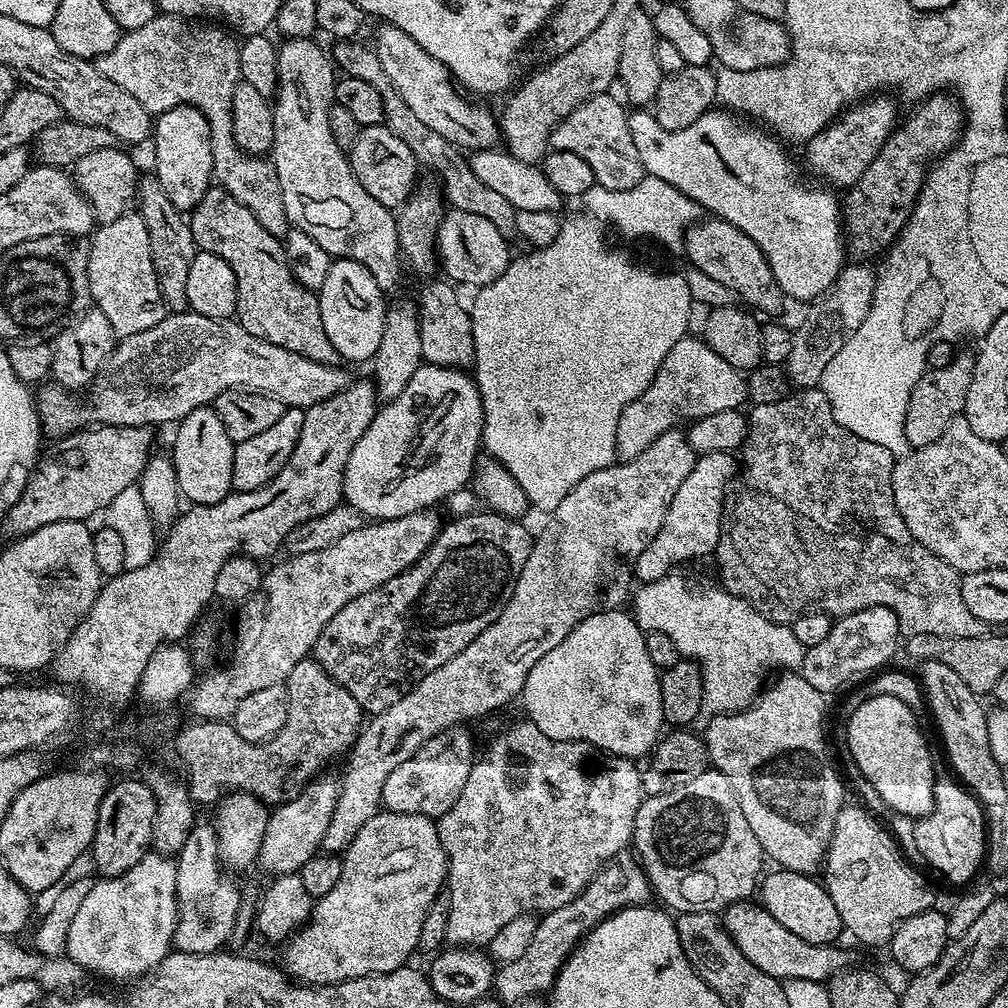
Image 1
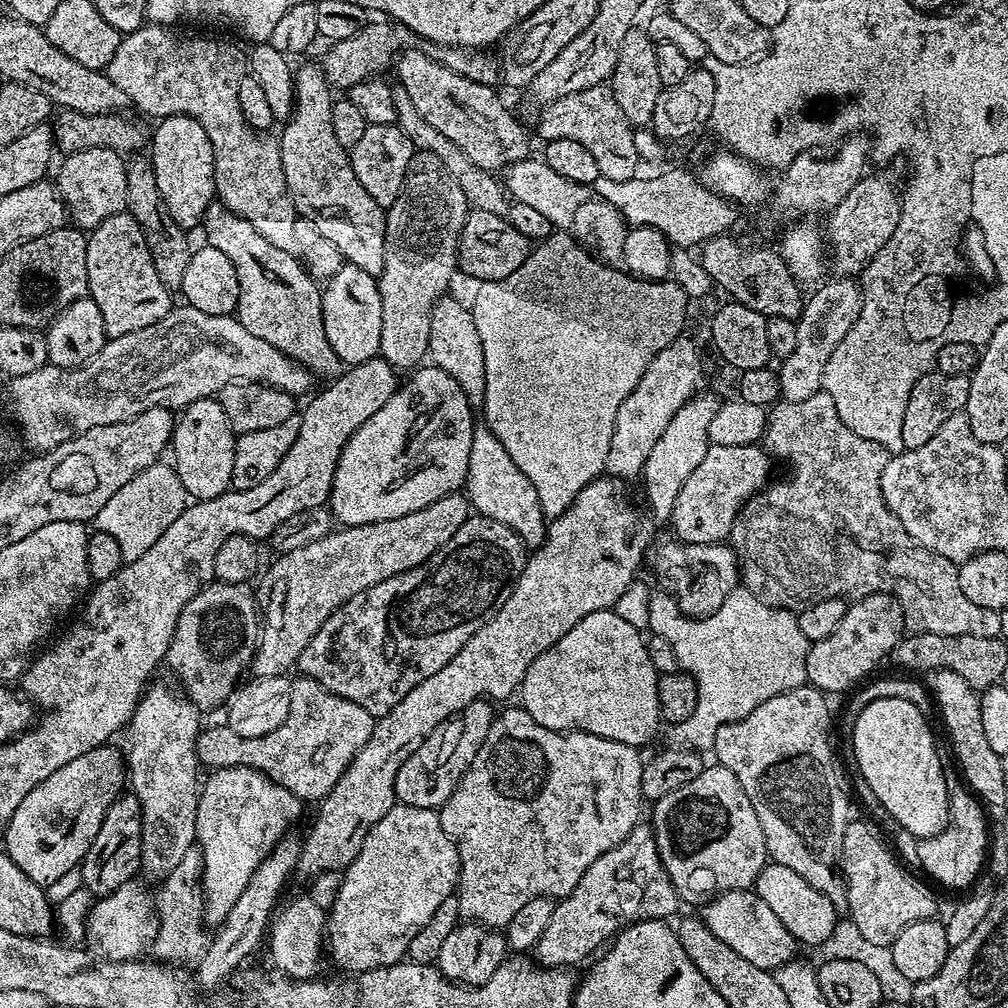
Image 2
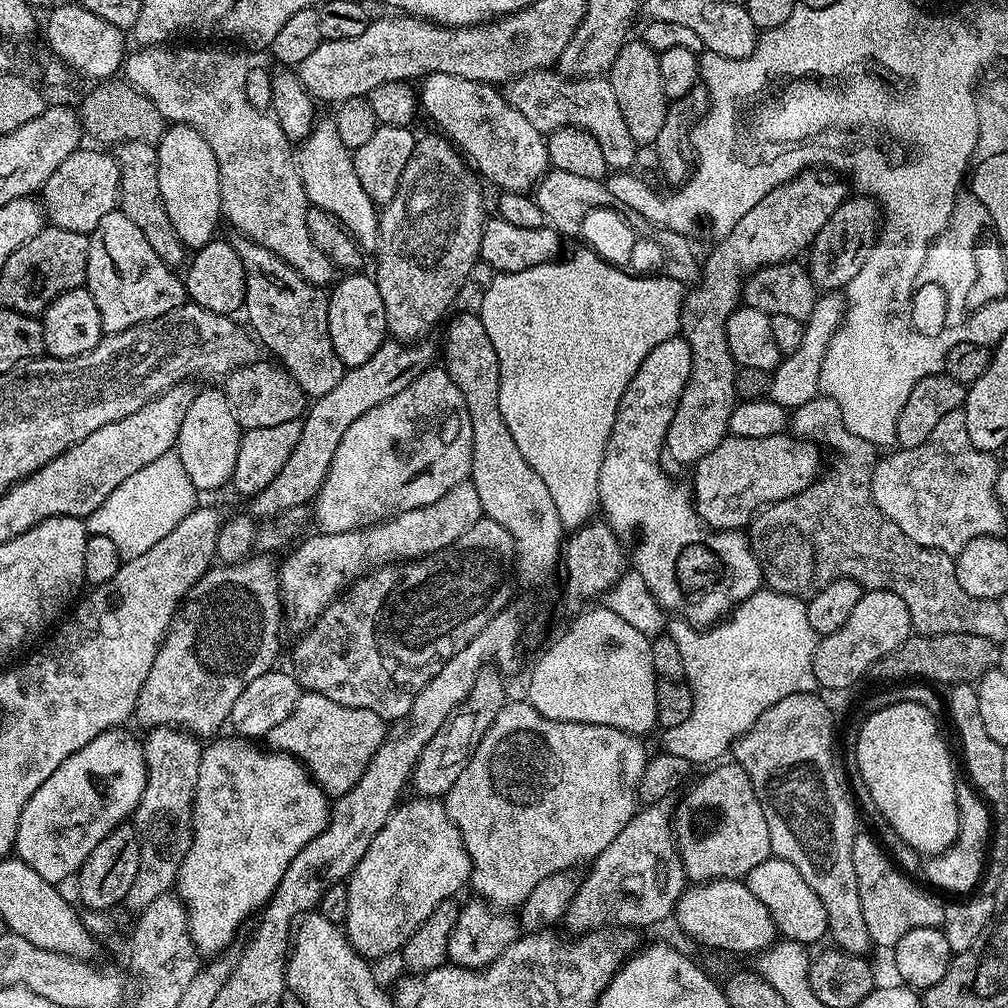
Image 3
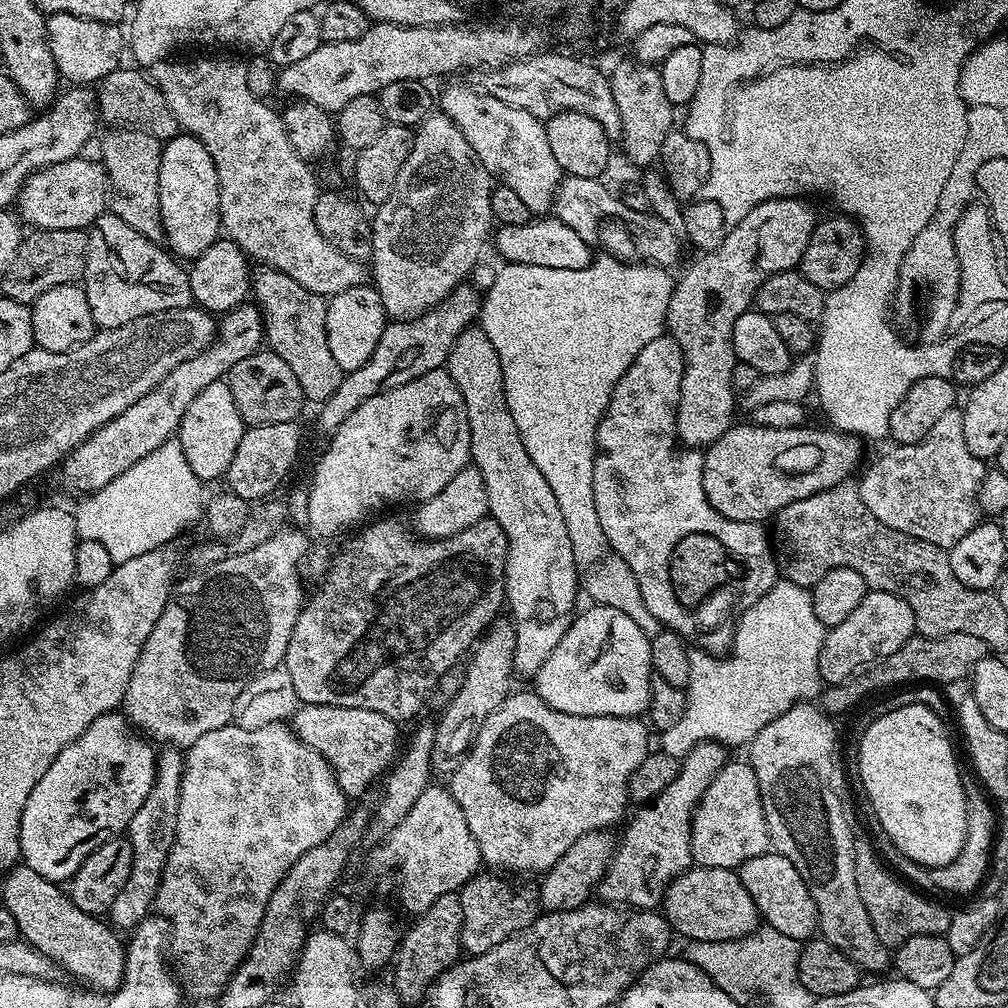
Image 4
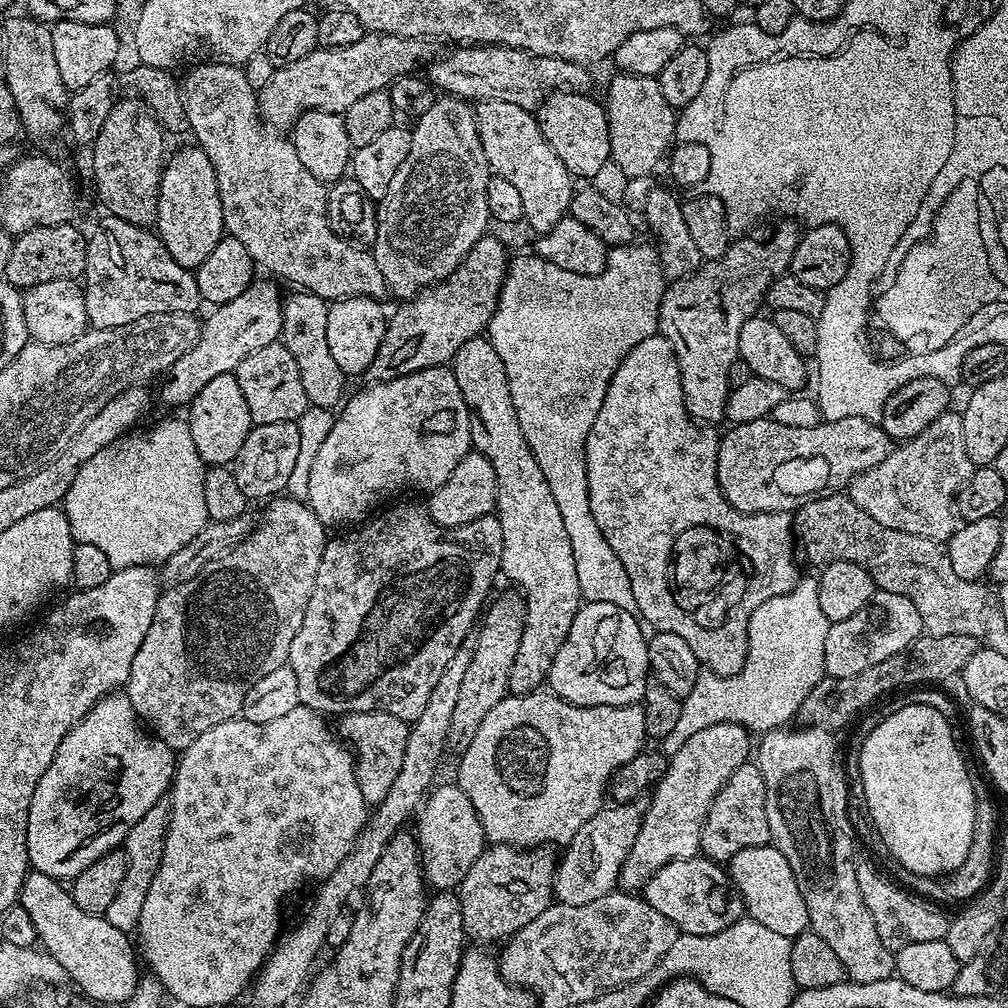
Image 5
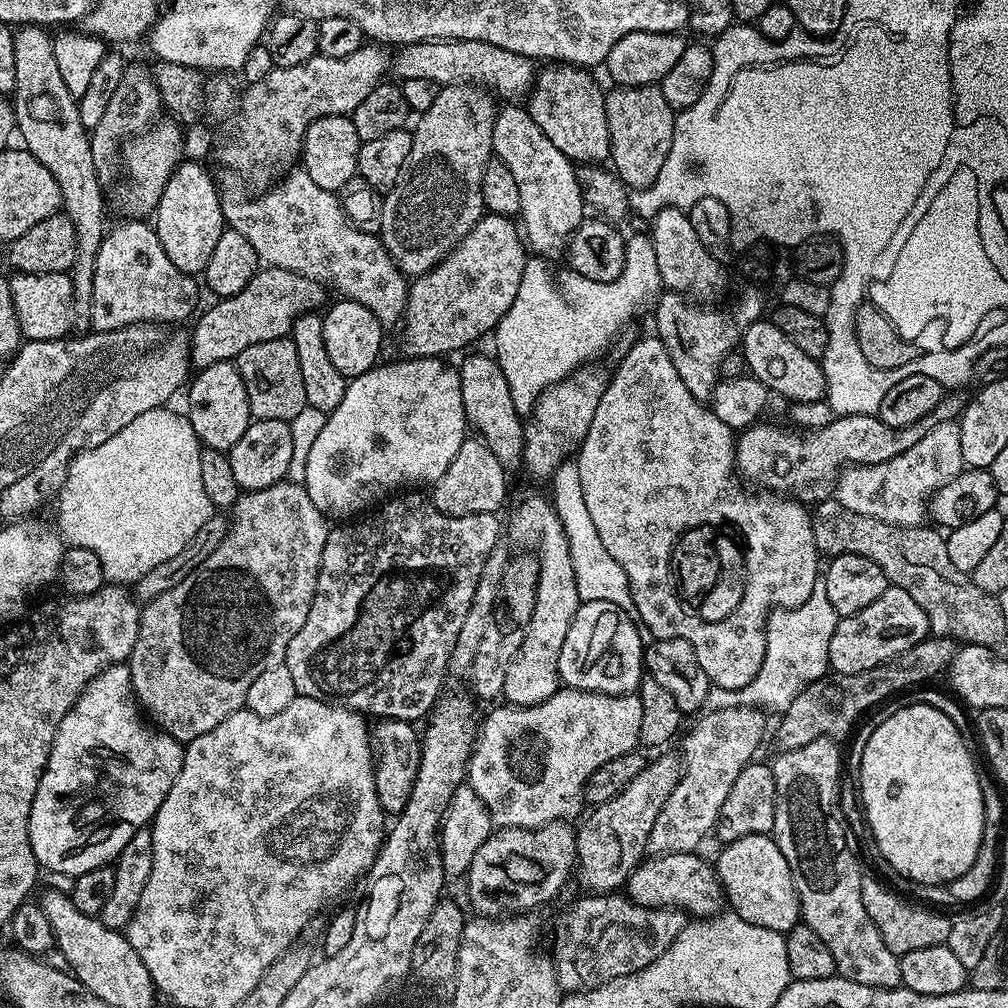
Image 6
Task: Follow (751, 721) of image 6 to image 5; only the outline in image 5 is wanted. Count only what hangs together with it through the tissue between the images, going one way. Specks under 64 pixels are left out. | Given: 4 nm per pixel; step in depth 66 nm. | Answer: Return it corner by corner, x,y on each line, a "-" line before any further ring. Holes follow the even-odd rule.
718,722
716,725
706,726
704,730
698,732
698,734
693,734
685,743
683,743
682,748
670,756
668,762
668,769
664,772
664,777
656,783
654,791
651,793
652,801
647,801
644,810
644,821
642,826
638,830
638,838
634,838
634,846
630,846
630,854
626,854
626,862
622,866
620,871
620,879
618,881
619,887
623,889
625,893
632,892
635,890
643,889
644,883
651,878
658,870
662,870
662,866
666,866
670,862
675,860
685,860
691,856
697,855
700,852
700,839
702,838
702,830
704,829
704,819
706,814
710,810
710,806
714,802
714,798
718,794
718,790
722,790
722,786
726,786
726,782
730,778
730,774
734,774
734,770
738,770
738,766
742,766
746,763
750,756
750,748
748,752
748,737
750,737
750,732
748,729
744,728
742,725
738,725
734,722

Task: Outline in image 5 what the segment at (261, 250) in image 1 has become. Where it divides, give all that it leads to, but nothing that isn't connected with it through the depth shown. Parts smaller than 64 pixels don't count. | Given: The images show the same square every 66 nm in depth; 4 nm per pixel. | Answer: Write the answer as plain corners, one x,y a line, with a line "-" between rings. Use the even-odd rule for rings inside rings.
293,291
292,297
284,300
280,340
290,350
298,366
298,375
302,378
302,390
306,390
309,405
314,408
335,409
345,399
344,383
346,377
338,370
338,362
330,355
330,346
326,343
326,314
329,301
313,292

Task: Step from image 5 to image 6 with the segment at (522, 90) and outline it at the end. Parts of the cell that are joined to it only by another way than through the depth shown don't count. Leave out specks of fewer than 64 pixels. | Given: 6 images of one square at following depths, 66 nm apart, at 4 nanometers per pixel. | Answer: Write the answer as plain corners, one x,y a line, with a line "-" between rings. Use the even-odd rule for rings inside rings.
427,40
403,45
397,52
400,52
394,56
397,81
426,78
437,86
475,84
495,94
501,101
504,99
504,102
523,101
532,91
538,71
537,65
528,57
514,54
514,50
502,50
502,46
490,46
490,42

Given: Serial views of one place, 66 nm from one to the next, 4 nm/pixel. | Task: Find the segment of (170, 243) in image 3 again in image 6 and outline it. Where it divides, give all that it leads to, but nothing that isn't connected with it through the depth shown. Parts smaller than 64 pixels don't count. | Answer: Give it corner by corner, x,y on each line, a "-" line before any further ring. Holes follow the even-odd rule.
129,63
122,74
122,82
118,82
109,104
106,105
106,114
102,114
98,126
90,130
90,154
94,154
94,170
101,185
112,186
117,183
122,172
124,144
133,136
147,132
161,112
160,95
152,81
151,71
140,64

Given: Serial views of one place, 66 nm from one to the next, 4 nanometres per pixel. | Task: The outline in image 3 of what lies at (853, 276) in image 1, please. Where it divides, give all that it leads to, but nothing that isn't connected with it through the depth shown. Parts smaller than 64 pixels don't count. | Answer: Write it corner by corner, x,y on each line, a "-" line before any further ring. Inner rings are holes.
828,290
817,295
814,310
808,315
808,319
804,321
802,346
798,346
798,350
794,350
794,354
783,357
775,372
771,373
766,391
767,399
773,400
778,406
791,410
798,406
806,406
806,402
810,402
818,395
820,392
820,375
822,374
822,358
826,358
826,346
830,346
830,338
834,338
838,326
844,323
845,307
845,297
839,291

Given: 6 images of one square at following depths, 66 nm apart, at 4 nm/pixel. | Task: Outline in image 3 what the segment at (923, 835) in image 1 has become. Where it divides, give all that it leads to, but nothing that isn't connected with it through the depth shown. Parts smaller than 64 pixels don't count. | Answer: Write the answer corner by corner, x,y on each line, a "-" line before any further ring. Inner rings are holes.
957,779
956,801
958,802
956,840
945,852
929,856
923,861
922,876
923,879
929,880
927,883
933,889
939,890
941,893
964,892
960,894
968,894
981,883
982,877
985,875
986,857
990,851
990,837
994,832
994,816
984,797
972,787
967,779

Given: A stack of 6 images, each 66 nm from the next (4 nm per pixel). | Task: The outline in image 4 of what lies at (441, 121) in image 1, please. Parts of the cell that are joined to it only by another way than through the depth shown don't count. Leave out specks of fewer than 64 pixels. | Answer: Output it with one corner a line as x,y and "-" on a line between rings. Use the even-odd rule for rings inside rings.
464,84
450,85
441,96
439,93
439,111
445,112
458,126
458,130
462,130
466,142
470,142
482,166
488,173
494,174
495,179
503,187
514,190
514,194
518,194
518,198
526,202
526,206
533,214
551,213
556,202
556,190
560,187
562,173
558,161
554,159
554,153
550,150
550,141
546,139
545,121
534,118
534,114
526,114
526,110
506,106
506,102
498,102
498,98
494,98
479,87
476,88
467,88

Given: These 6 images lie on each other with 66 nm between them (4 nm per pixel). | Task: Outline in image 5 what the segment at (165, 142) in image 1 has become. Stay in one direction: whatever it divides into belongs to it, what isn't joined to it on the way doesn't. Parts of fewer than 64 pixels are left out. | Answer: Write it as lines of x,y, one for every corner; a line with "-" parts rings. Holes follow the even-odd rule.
199,146
191,147
180,148
173,156
171,153
167,157
164,172
160,175
158,214
154,231
166,246
170,258
174,258
174,262
178,262
178,266
195,270
199,264
206,262
210,250
214,250
214,246
218,246
218,242
226,233
222,218
222,198
218,194
218,178
214,174
214,166

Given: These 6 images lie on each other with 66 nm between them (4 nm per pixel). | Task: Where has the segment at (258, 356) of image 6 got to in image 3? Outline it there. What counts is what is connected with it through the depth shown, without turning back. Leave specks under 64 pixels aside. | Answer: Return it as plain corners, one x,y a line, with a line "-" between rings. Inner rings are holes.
249,362
241,368
235,368
222,380
224,397
226,402
230,402
230,410
240,423
241,429
279,426
282,422
300,420
306,411
306,397
304,391
294,382
294,378
279,363
256,363

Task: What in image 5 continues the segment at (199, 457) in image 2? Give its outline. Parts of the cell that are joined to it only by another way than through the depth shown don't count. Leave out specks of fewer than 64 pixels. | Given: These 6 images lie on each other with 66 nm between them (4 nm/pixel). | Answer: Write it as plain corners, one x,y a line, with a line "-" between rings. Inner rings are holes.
231,372
218,374
218,378
206,382
192,403
187,405
186,412
188,429
194,438
194,450
198,450
201,460
208,466
231,465
242,448
242,442
246,442
246,434
254,427
242,386
238,386

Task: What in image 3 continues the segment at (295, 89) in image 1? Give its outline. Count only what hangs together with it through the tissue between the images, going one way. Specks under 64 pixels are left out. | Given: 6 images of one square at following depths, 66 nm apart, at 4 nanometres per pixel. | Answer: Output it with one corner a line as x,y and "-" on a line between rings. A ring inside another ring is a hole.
320,118
313,123
311,134
295,145
294,159
309,205
329,212
361,250
372,250
376,247
380,225
378,206
370,194
362,190
358,174
354,174
352,153
353,149
344,145
342,138
338,138
335,119

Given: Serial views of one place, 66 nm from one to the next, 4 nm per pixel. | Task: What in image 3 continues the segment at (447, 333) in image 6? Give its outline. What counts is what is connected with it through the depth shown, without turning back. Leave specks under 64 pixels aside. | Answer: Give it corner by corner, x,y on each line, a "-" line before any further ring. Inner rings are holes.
386,342
362,366
354,366
345,371
342,382
334,386
326,394
315,397
302,417
302,434
298,434
298,446
294,454
278,470
278,478
266,486
257,496
251,497
251,515
256,518
277,516
287,508
315,501
324,484
330,462
334,460
334,450
338,450
338,442
342,442
342,434
357,418
362,418
366,410
386,402
386,398
394,398
398,390
406,390
410,382
414,382
422,373
433,367
438,352
428,342

